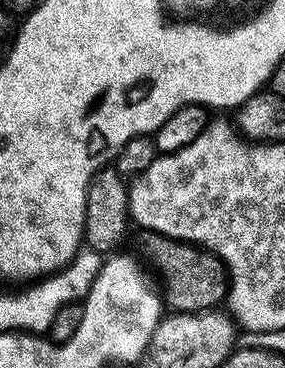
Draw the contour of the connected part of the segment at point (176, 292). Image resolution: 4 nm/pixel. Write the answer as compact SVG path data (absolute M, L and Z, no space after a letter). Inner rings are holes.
M142 232L138 242L142 245L141 257L158 269L158 274L166 285L164 302L171 311L179 314L200 314L203 310L212 310L225 303L228 289L226 265L209 250L153 232Z

